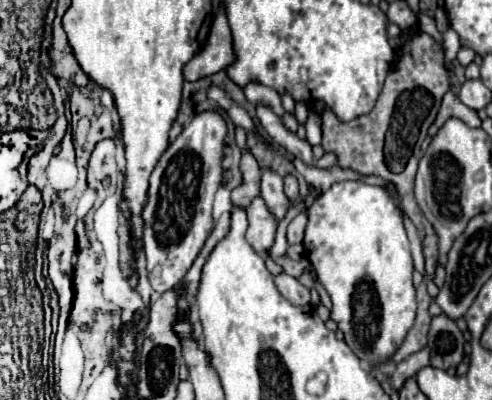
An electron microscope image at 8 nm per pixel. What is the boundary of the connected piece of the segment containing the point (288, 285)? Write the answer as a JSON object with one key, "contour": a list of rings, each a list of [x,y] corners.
{"contour":[[[278,274],[276,276],[276,288],[280,290],[280,294],[294,306],[306,306],[310,304],[310,290],[304,288],[296,278],[288,276],[288,274]]]}

